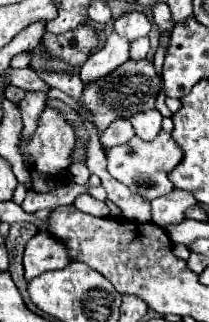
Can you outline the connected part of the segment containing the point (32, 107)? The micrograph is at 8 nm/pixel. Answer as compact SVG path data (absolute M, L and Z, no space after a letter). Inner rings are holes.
M28 93L26 99L20 103L20 113L24 119L24 131L22 137L28 141L36 133L38 127L38 117L44 111L46 105L46 93Z

